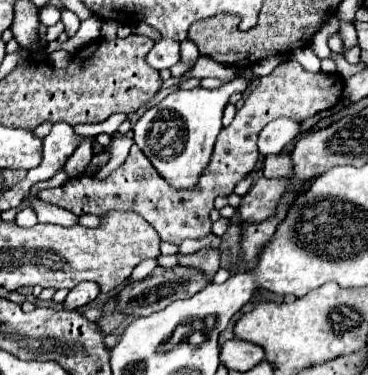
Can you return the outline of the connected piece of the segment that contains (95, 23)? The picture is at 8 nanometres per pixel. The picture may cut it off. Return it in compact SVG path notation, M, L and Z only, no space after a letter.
M91 16L87 20L81 22L81 28L77 30L77 34L73 38L69 38L67 42L60 43L58 40L51 42L46 46L45 51L48 55L52 52L63 49L67 50L69 54L75 54L79 48L89 46L91 42L95 42L99 38L99 30L101 30L101 18Z

